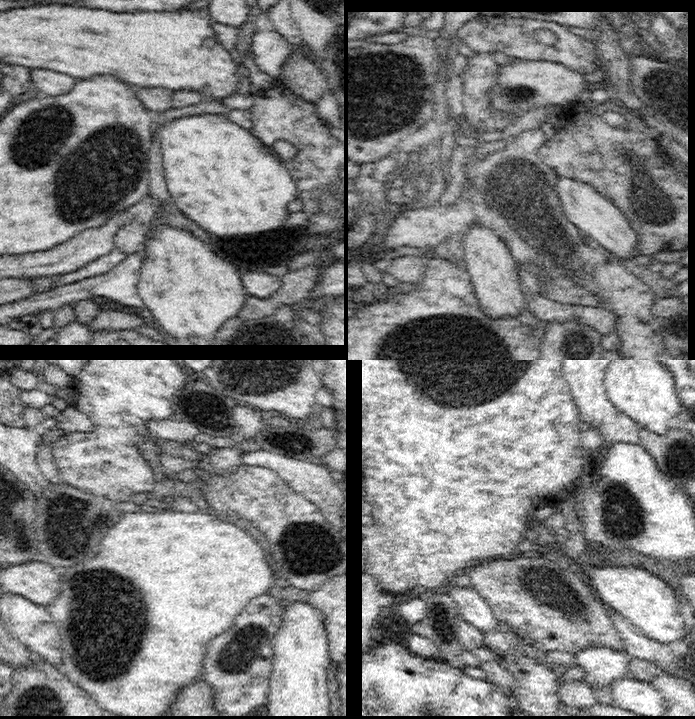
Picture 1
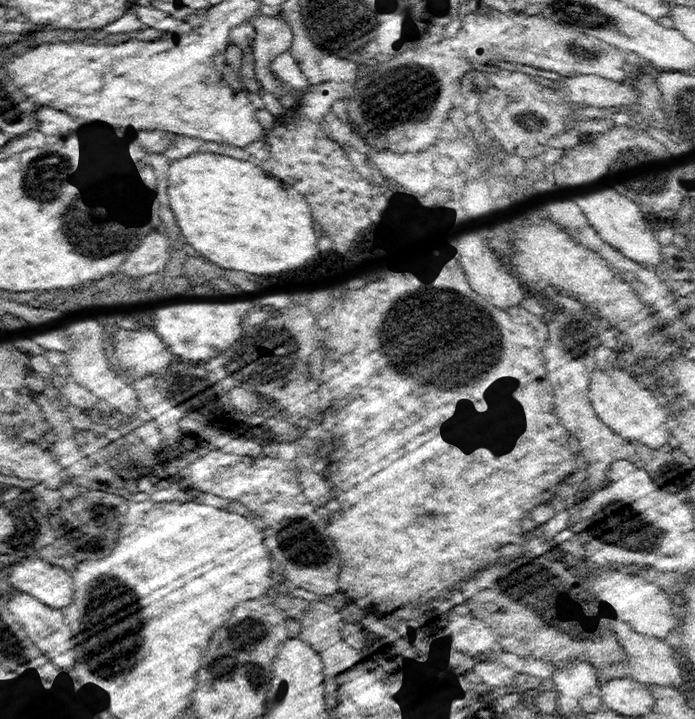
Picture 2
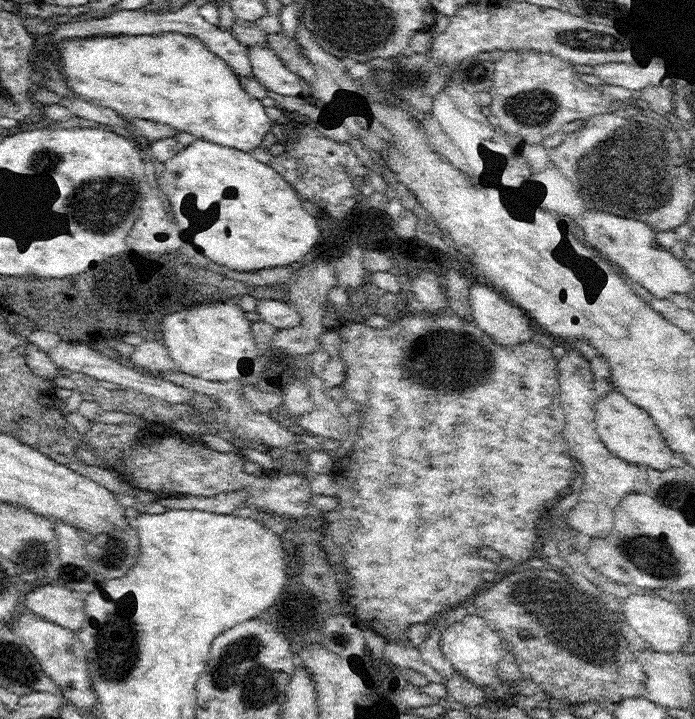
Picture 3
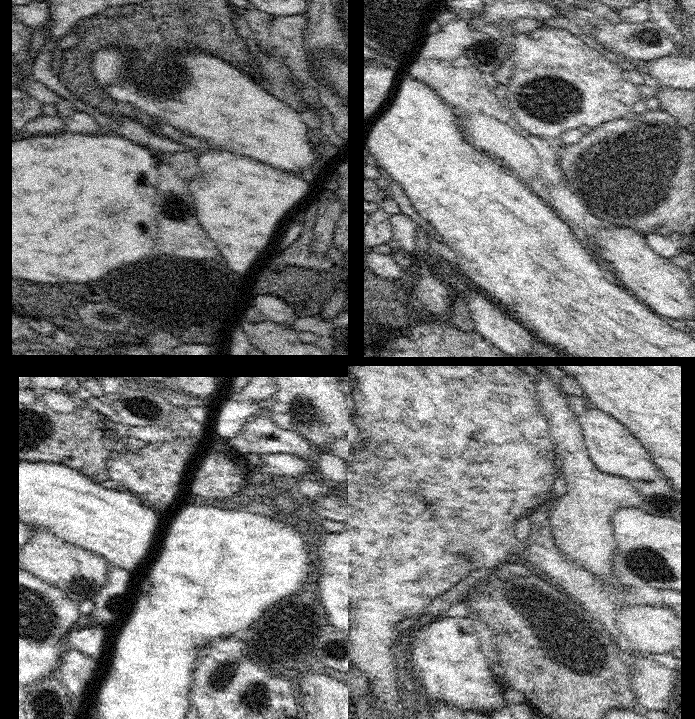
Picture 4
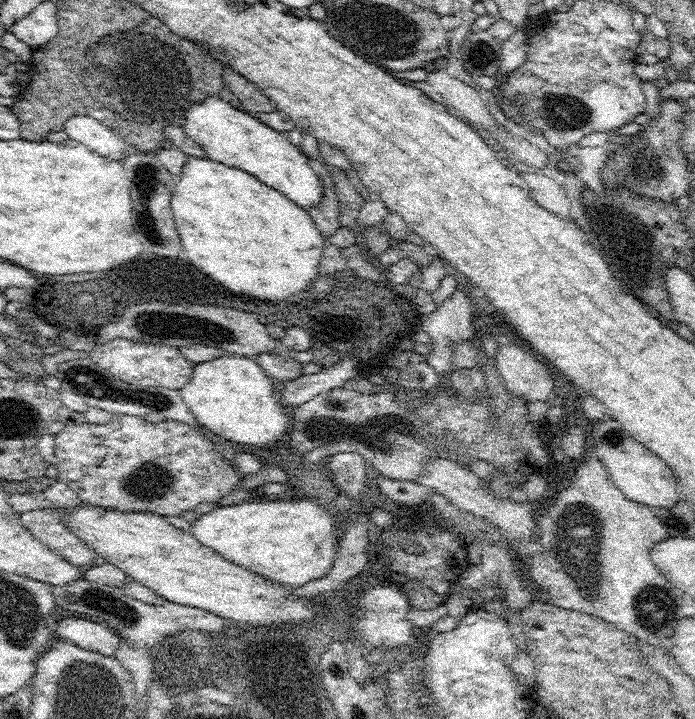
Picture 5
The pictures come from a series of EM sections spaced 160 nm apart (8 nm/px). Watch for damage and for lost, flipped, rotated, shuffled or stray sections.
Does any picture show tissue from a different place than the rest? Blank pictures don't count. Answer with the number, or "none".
none

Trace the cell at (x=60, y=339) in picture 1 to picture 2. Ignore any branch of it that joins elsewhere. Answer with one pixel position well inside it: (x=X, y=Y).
(x=86, y=361)

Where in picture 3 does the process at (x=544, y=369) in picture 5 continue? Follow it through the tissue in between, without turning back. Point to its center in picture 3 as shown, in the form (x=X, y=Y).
(x=506, y=323)

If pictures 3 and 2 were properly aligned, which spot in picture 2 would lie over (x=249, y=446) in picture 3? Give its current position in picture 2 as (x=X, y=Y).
(x=246, y=434)

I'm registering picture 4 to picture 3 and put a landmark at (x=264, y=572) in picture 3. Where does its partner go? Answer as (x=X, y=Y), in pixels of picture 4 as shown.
(x=257, y=577)

